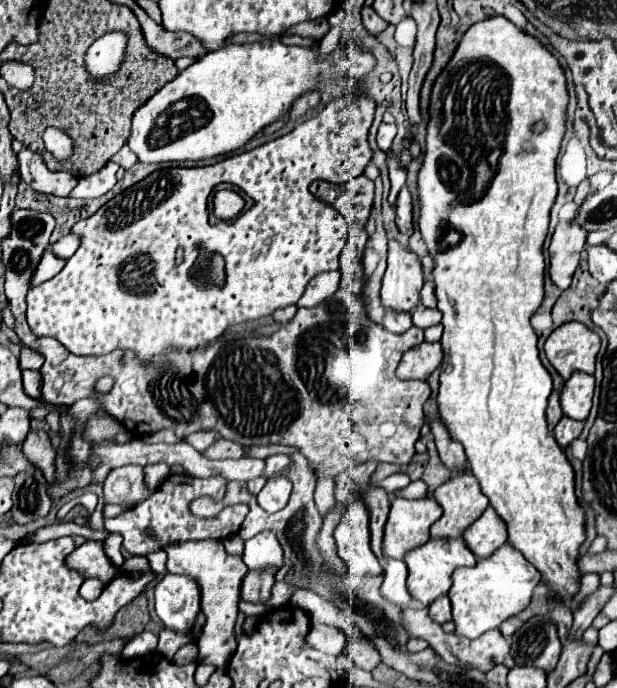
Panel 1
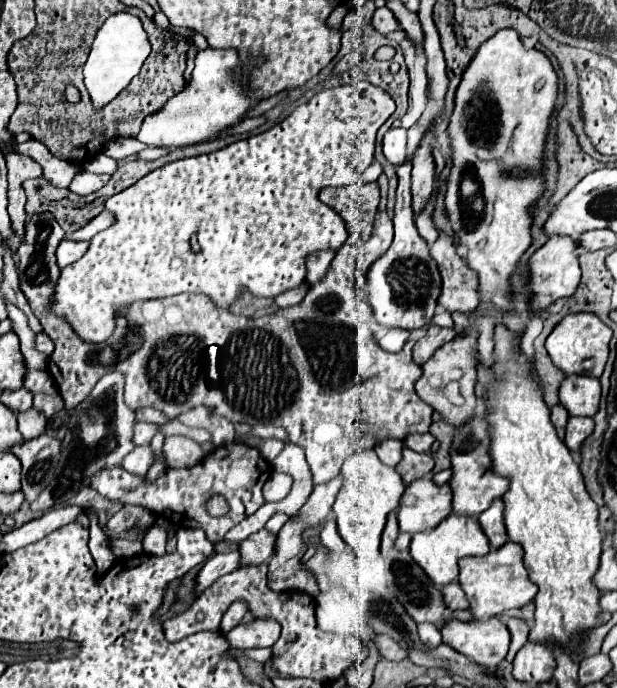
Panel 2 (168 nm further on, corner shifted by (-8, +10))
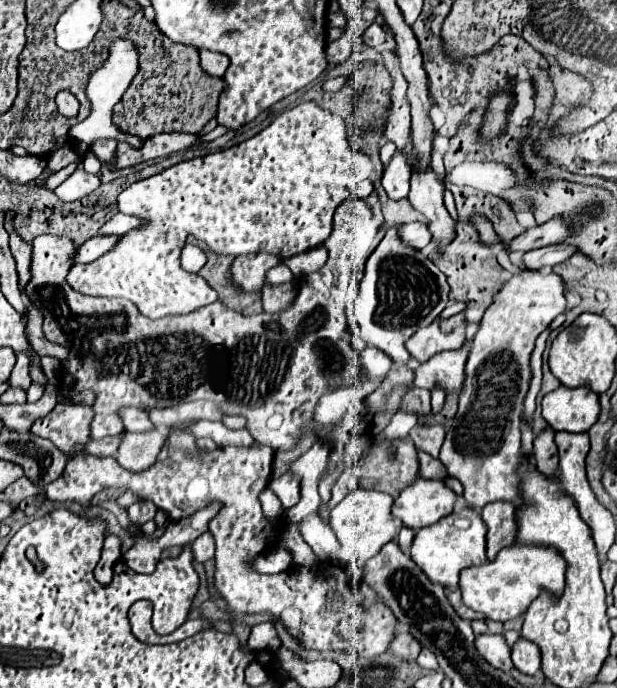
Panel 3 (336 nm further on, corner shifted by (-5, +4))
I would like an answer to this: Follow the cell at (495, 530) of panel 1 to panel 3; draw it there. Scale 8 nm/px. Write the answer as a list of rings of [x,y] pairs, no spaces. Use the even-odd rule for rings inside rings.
[[[495,501],[483,507],[481,517],[487,525],[487,557],[489,561],[515,541],[515,505],[509,501]]]

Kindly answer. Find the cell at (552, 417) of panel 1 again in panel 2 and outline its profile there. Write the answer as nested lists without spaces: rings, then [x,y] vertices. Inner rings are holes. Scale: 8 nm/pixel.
[[[554,405],[554,407],[550,409],[550,421],[552,421],[552,425],[554,425],[554,429],[556,429],[558,437],[560,437],[560,439],[564,439],[564,429],[566,429],[568,413],[564,411],[564,407],[562,407],[562,405]]]

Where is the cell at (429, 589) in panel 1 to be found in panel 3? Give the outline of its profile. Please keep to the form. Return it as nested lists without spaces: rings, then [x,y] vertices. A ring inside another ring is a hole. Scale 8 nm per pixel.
[[[461,509],[459,513],[451,513],[435,525],[429,525],[417,531],[411,545],[411,559],[423,569],[423,573],[443,587],[457,587],[459,573],[471,565],[483,565],[487,561],[485,553],[485,523],[475,509]]]

